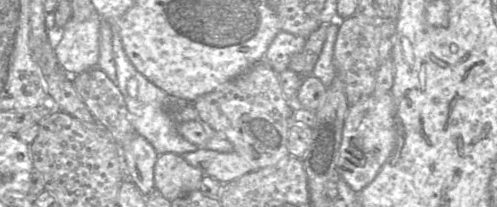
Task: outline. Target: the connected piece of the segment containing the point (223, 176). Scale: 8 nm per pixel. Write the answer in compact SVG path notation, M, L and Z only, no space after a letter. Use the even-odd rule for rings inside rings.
M199 147L182 155L193 167L200 169L222 184L233 181L252 171L249 162L237 152L221 153Z

